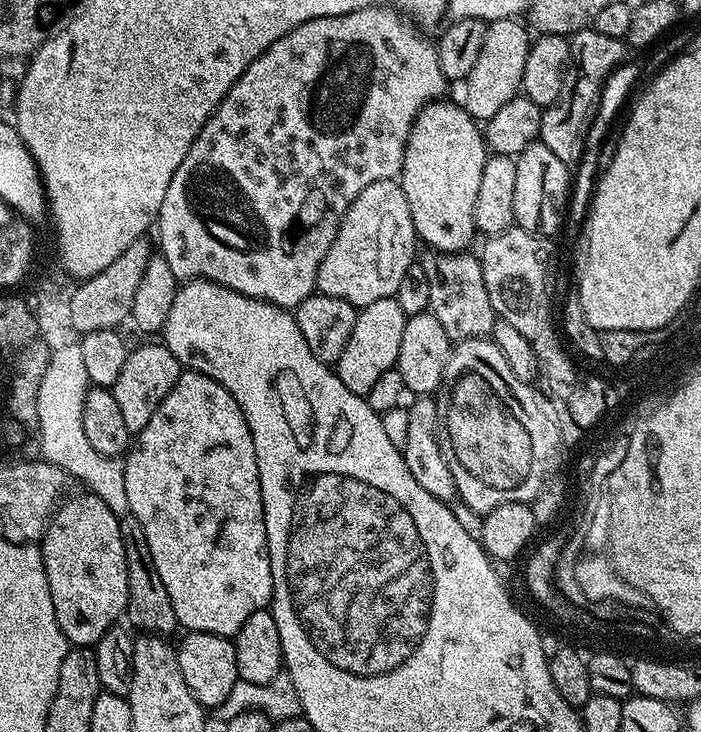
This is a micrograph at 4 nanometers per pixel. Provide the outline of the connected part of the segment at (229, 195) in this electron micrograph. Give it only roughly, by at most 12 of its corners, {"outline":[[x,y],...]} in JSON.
{"outline":[[395,7],[258,54],[158,252],[294,310],[445,95]]}

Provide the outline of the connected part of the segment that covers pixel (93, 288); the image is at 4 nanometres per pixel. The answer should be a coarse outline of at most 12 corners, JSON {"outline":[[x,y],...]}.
{"outline":[[130,242],[70,299],[76,334],[119,329],[154,248]]}

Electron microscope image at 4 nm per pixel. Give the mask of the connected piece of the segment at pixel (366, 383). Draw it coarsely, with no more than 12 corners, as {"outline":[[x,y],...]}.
{"outline":[[395,298],[357,311],[334,365],[367,397],[395,368],[408,317]]}

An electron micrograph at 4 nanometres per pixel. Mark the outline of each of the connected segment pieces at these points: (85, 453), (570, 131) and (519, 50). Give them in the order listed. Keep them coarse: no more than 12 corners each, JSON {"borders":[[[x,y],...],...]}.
{"borders":[[[79,343],[52,349],[38,386],[39,455],[129,515],[126,470],[82,430]],[[570,38],[574,79],[543,109],[538,137],[579,165],[623,39]],[[519,19],[488,24],[462,107],[487,122],[521,95],[530,43]]]}

